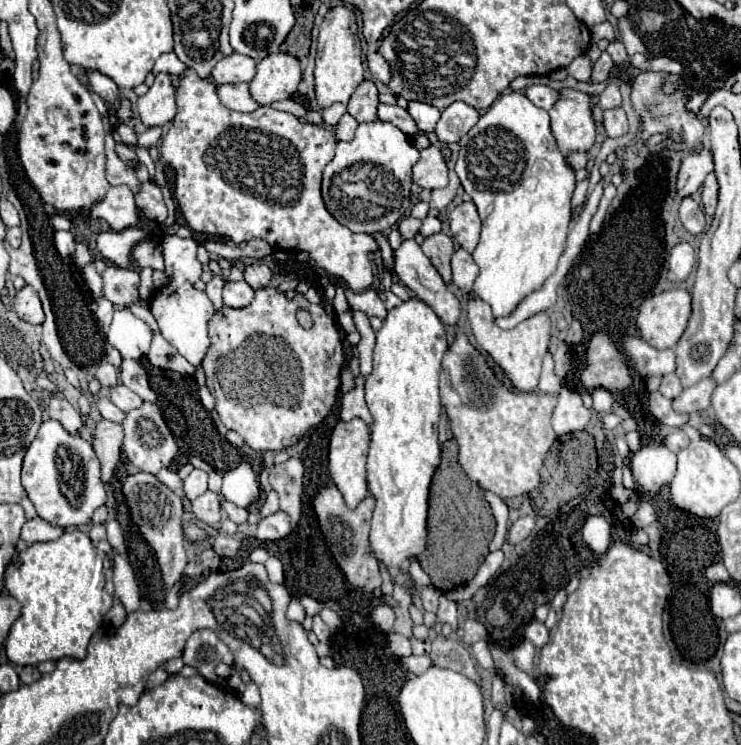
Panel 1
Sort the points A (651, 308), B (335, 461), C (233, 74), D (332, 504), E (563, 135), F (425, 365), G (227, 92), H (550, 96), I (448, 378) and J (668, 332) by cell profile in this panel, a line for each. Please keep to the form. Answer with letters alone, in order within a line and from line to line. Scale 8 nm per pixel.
A J
B
C
D
E
F
G
H
I

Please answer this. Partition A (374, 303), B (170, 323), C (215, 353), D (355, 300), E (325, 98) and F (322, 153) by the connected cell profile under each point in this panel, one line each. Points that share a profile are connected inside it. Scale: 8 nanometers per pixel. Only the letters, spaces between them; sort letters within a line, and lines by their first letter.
A D
B
C
E
F

